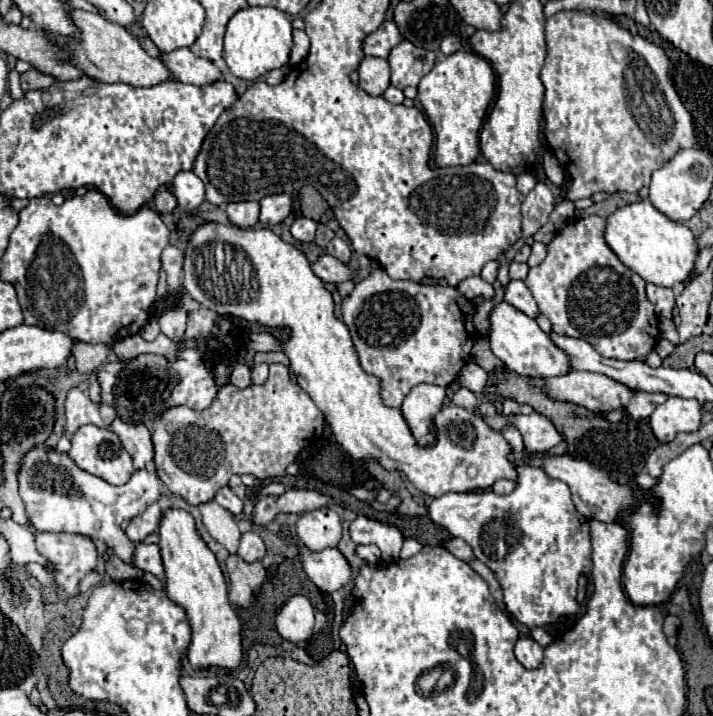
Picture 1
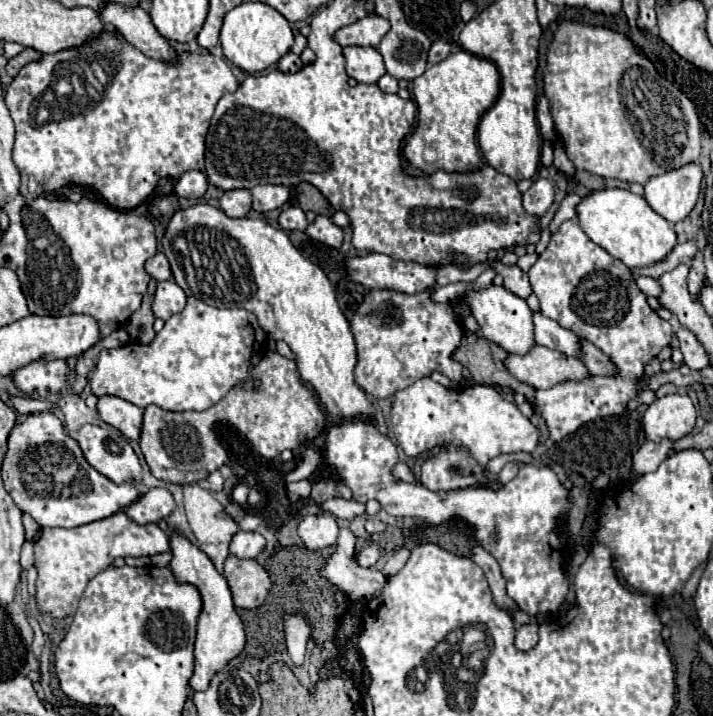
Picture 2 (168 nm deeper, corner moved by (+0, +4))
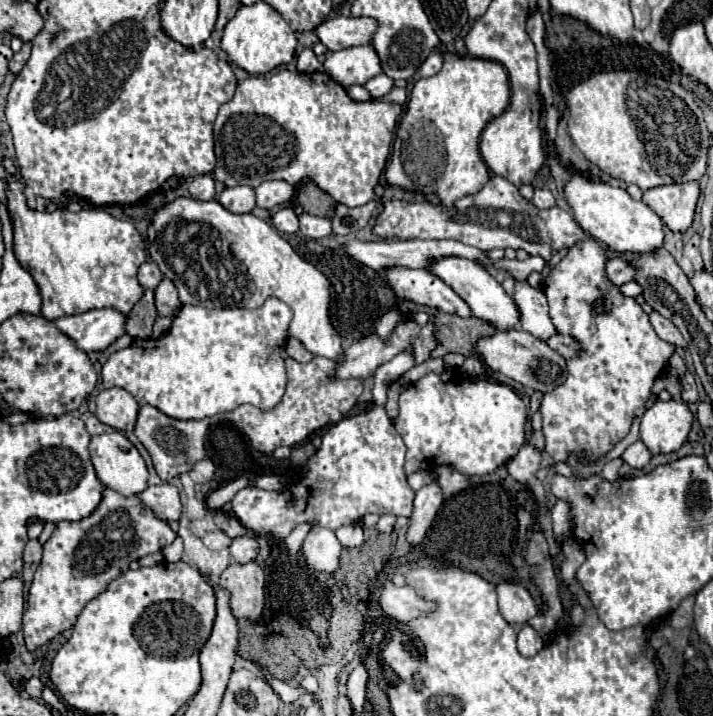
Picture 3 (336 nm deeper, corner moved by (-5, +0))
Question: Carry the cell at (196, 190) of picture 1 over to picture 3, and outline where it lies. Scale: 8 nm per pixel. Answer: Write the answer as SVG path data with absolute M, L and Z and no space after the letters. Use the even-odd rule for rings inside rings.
M210 174L196 176L188 190L190 190L190 196L196 200L212 200L214 198L214 178Z

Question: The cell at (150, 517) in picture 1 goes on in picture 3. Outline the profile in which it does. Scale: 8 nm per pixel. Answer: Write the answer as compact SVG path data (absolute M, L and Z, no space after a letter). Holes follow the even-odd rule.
M160 484L160 486L148 486L142 494L140 494L142 506L150 508L154 512L154 516L158 516L160 520L172 522L180 518L182 512L182 504L180 504L180 494L178 488L174 484Z

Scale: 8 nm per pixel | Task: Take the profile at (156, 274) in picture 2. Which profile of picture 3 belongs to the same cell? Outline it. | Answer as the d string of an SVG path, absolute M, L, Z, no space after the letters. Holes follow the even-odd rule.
M148 260L148 262L144 262L142 266L140 266L140 270L138 270L138 280L140 280L140 284L144 286L144 288L156 288L158 286L158 280L162 280L164 276L162 276L162 272L160 272L160 268L158 268L158 264L154 264L152 260Z

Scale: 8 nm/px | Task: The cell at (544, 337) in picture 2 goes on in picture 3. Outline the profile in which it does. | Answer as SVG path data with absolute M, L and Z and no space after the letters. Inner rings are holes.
M516 282L516 292L514 292L514 302L520 310L522 318L522 330L530 332L538 340L548 340L556 332L550 316L548 316L548 302L542 290L530 288L528 282Z

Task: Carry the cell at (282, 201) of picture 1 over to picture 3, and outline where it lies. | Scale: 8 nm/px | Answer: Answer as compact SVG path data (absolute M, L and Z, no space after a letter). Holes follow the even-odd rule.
M268 180L256 188L256 206L272 210L276 206L290 202L292 196L294 196L294 186L282 180Z

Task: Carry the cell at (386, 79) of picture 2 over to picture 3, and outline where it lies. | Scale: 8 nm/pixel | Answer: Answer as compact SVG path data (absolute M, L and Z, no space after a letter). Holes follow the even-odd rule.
M378 74L376 78L368 80L364 84L364 88L370 92L372 98L382 98L382 96L386 96L394 88L394 80L390 80L386 74Z

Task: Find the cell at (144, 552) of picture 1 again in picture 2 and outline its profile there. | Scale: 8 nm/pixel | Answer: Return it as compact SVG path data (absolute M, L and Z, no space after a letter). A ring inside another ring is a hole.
M125 510L77 528L43 528L35 542L35 564L39 572L35 582L37 608L41 614L53 618L73 616L89 580L111 566L117 556L155 556L169 548L169 536L159 524L137 524Z

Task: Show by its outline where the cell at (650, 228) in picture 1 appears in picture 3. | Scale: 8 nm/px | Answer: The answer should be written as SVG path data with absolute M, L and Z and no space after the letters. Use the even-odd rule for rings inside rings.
M572 174L564 188L564 198L570 204L580 228L616 254L650 254L664 244L664 222L660 216L642 200L634 200L624 188L612 188L604 182L588 182L582 174Z

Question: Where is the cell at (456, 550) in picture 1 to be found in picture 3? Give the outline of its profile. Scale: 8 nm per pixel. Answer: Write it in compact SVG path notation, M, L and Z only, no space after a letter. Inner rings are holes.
M502 580L496 586L498 592L498 608L506 622L510 624L526 624L532 616L536 616L538 608L530 596L530 592L516 580Z

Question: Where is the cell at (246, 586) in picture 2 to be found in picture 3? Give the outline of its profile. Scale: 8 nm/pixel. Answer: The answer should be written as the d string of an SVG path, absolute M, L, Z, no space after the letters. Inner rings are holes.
M256 562L230 564L218 584L232 594L230 606L236 618L260 618L266 602L266 574Z

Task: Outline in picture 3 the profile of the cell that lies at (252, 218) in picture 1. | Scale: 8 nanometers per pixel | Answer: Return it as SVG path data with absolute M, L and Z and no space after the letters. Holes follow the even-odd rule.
M234 186L234 188L224 188L220 194L218 202L234 214L246 214L252 212L256 202L254 202L254 190L250 186Z

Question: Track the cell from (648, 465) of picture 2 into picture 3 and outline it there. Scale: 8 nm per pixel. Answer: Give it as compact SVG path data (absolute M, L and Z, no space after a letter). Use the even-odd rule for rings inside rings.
M634 442L632 446L628 446L626 448L626 452L622 454L622 458L624 458L624 462L628 462L632 468L636 468L636 470L642 470L648 462L650 462L650 458L652 458L652 452L646 448L646 444L644 442Z

